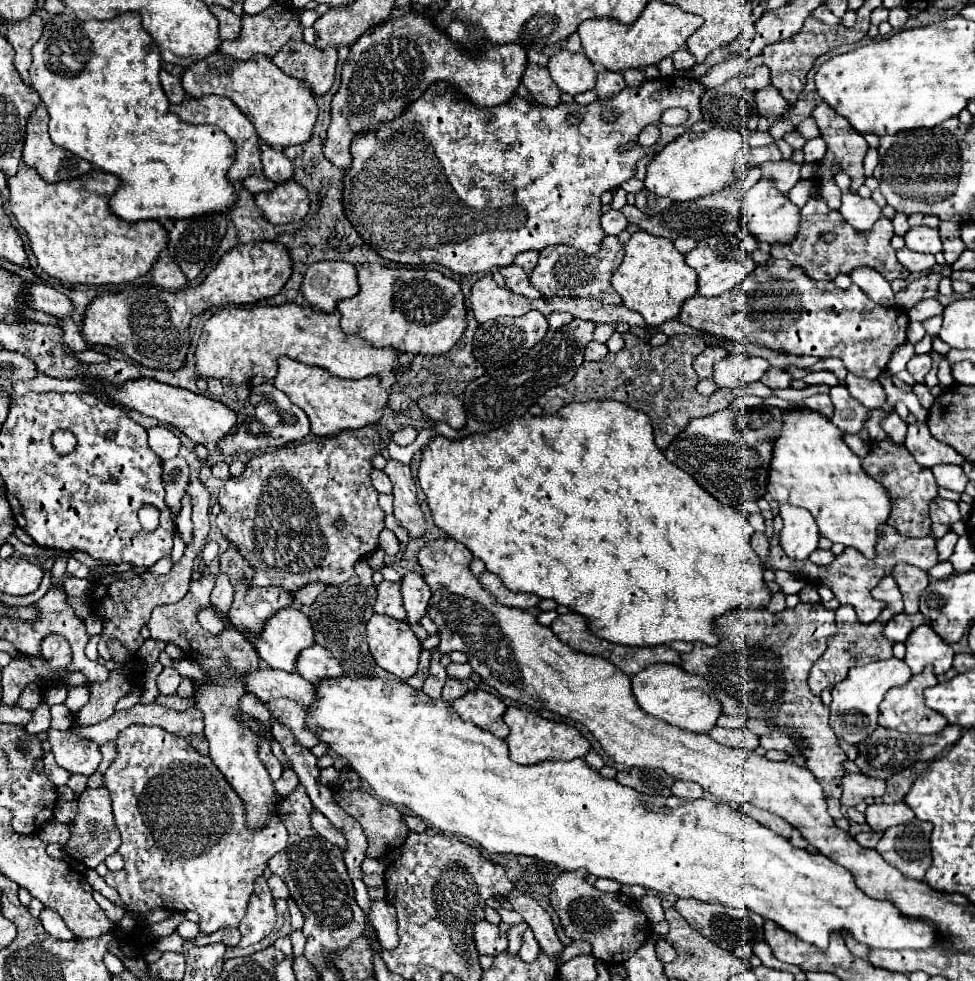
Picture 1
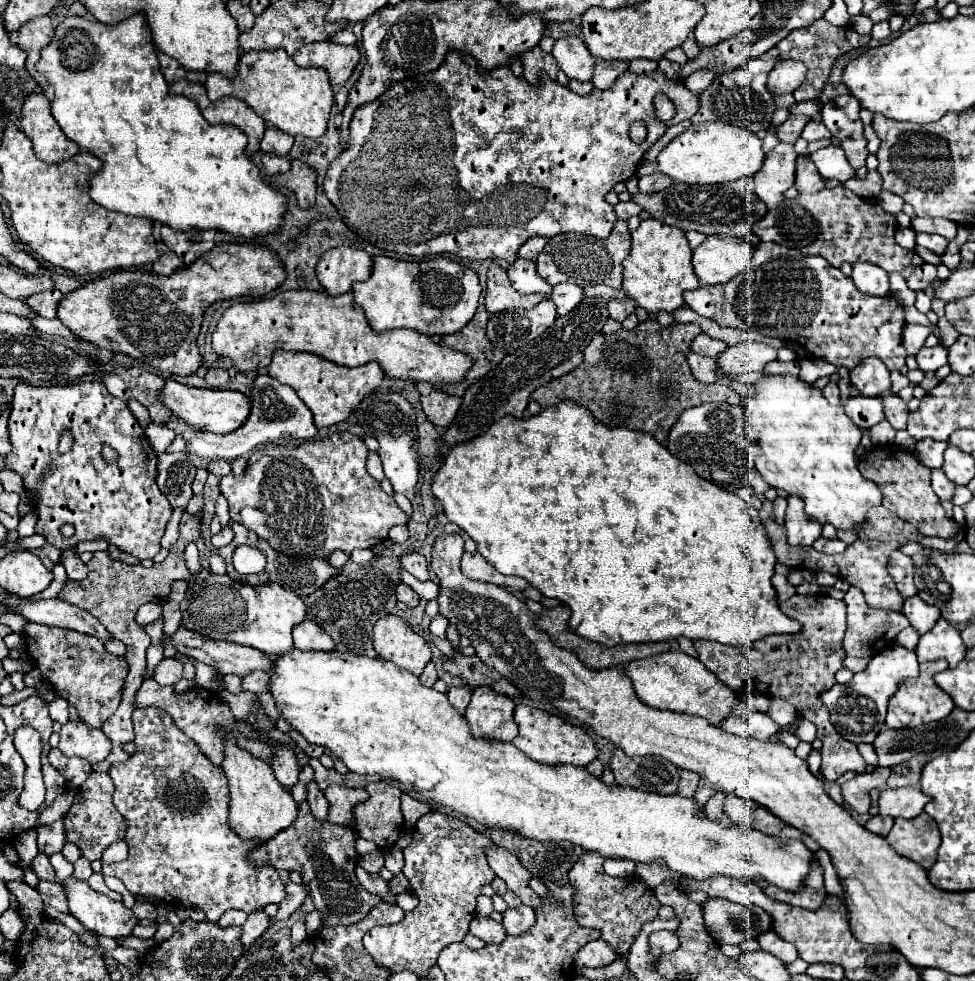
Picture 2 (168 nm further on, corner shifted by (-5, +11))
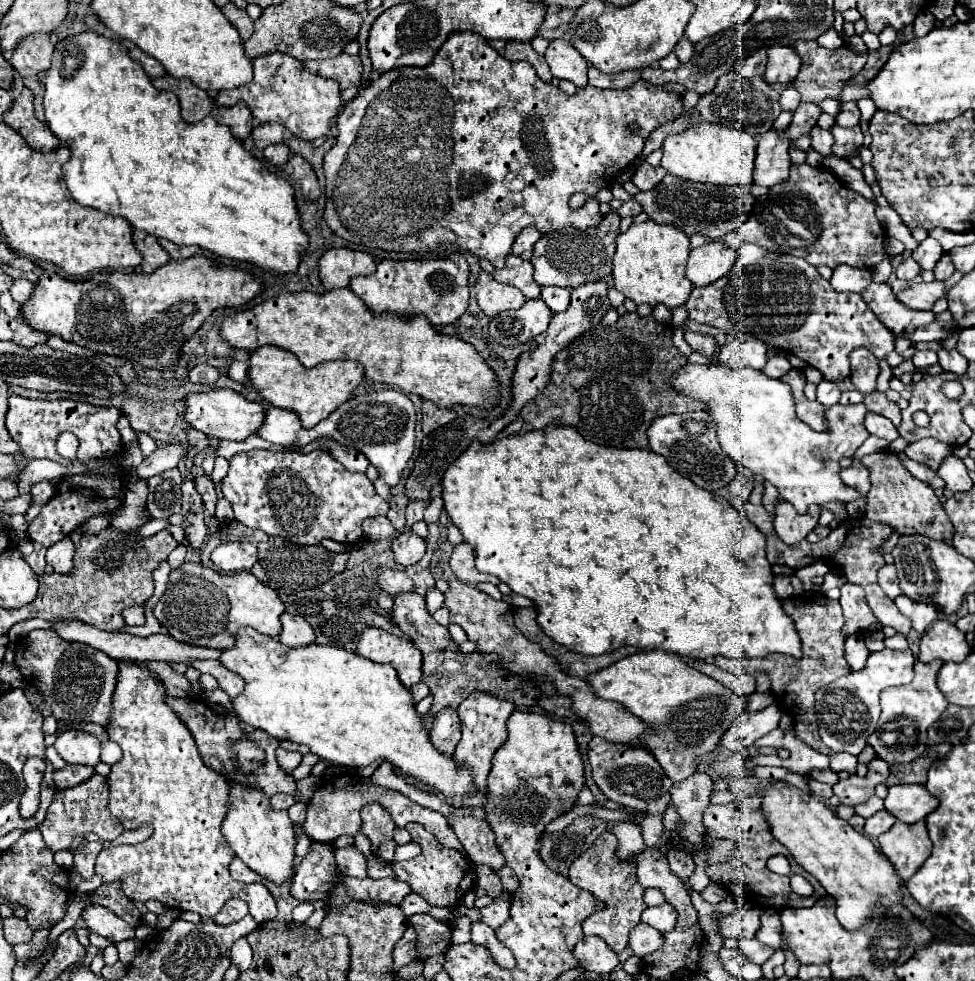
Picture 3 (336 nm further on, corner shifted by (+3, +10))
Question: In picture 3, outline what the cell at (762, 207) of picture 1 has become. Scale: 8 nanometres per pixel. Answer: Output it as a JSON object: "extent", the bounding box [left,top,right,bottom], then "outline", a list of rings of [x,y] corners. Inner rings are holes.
{"extent":[755,131,789,187],"outline":[[[767,131],[761,135],[757,145],[757,159],[755,159],[755,183],[763,187],[773,187],[789,177],[789,137],[785,131]]]}

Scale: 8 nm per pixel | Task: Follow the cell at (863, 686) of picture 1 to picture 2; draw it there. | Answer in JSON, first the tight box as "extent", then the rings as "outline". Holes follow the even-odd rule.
{"extent":[825,644,919,744],"outline":[[[893,644],[881,650],[881,654],[875,654],[863,672],[857,672],[847,684],[833,686],[827,694],[829,700],[825,702],[825,706],[831,712],[831,722],[837,728],[837,732],[853,744],[873,742],[885,724],[889,696],[897,690],[897,684],[901,680],[917,676],[917,674],[919,674],[919,664],[913,650]]]}

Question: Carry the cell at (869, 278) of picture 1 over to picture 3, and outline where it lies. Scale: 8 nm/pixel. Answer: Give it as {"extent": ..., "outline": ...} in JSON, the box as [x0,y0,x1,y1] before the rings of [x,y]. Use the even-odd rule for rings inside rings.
{"extent":[829,265,871,293],"outline":[[[841,265],[841,267],[837,267],[833,271],[829,283],[831,283],[831,287],[835,291],[861,293],[871,283],[871,273],[867,269],[857,269],[857,267]]]}

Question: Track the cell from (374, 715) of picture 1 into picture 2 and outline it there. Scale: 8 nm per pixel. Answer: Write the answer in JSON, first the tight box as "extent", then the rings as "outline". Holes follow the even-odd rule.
{"extent":[271,650,813,892],"outline":[[[293,650],[285,656],[279,656],[275,660],[275,666],[273,666],[273,674],[271,674],[271,690],[273,690],[273,698],[277,702],[277,706],[283,710],[283,716],[285,720],[305,736],[307,742],[311,744],[319,744],[319,746],[325,746],[331,754],[339,756],[345,766],[351,770],[351,772],[357,772],[357,774],[379,774],[383,776],[385,780],[393,782],[395,786],[399,784],[407,794],[413,796],[413,790],[417,796],[421,798],[427,798],[429,802],[435,802],[443,808],[449,808],[451,812],[455,812],[455,816],[465,816],[467,820],[473,820],[477,824],[483,824],[485,828],[501,828],[505,832],[513,832],[513,834],[519,834],[527,840],[535,840],[535,842],[573,842],[575,846],[581,846],[583,850],[587,852],[599,852],[603,858],[619,858],[619,860],[633,860],[635,864],[651,864],[651,862],[659,862],[663,860],[663,864],[683,876],[683,878],[695,878],[695,880],[707,880],[711,876],[729,876],[729,878],[737,878],[737,880],[747,880],[749,876],[759,876],[763,882],[771,884],[771,886],[777,886],[781,890],[787,890],[787,892],[801,892],[801,888],[805,886],[805,878],[807,874],[811,872],[813,868],[813,852],[803,844],[803,842],[797,842],[795,838],[791,840],[785,840],[781,842],[779,838],[771,838],[767,834],[761,834],[759,830],[753,830],[753,828],[747,828],[747,826],[741,826],[741,824],[731,824],[731,826],[725,826],[717,820],[711,820],[705,810],[697,810],[697,800],[691,796],[691,798],[685,798],[685,796],[679,796],[679,794],[669,794],[669,796],[663,796],[663,794],[653,794],[653,792],[645,792],[645,790],[637,790],[637,788],[631,788],[631,786],[619,786],[619,784],[611,784],[607,786],[601,778],[593,776],[591,772],[587,772],[587,768],[581,768],[581,766],[573,766],[573,764],[567,764],[567,766],[545,766],[541,762],[535,762],[531,758],[527,758],[525,754],[521,754],[521,750],[517,750],[511,742],[497,742],[497,740],[489,740],[489,738],[473,738],[471,736],[471,730],[469,730],[469,724],[465,722],[463,714],[457,714],[457,710],[453,710],[453,706],[449,704],[447,700],[447,694],[445,692],[437,692],[429,686],[423,686],[421,680],[417,676],[413,676],[411,672],[399,668],[397,664],[389,662],[389,660],[383,660],[383,658],[367,658],[367,656],[355,656],[355,654],[343,654],[343,652],[301,652],[301,650]]]}

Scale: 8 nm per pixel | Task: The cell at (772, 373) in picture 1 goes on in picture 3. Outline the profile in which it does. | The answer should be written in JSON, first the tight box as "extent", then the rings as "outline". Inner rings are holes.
{"extent":[763,355,791,379],"outline":[[[771,355],[767,365],[763,367],[763,373],[773,379],[781,379],[789,369],[791,369],[791,363],[783,355]]]}

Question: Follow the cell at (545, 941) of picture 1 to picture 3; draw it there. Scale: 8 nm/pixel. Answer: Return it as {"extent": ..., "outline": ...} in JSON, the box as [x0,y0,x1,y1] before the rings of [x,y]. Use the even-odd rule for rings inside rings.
{"extent":[451,817,505,871],"outline":[[[459,817],[453,819],[451,829],[463,843],[463,849],[471,861],[485,863],[495,871],[505,865],[505,859],[501,857],[501,851],[495,843],[495,835],[489,823],[473,817]]]}

